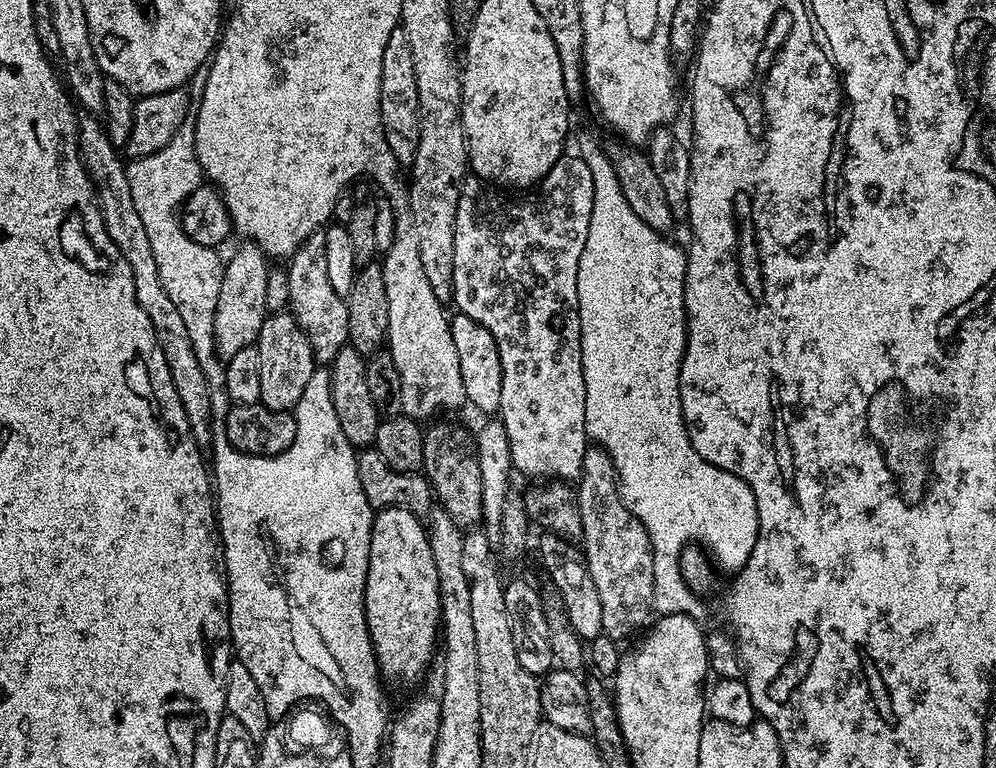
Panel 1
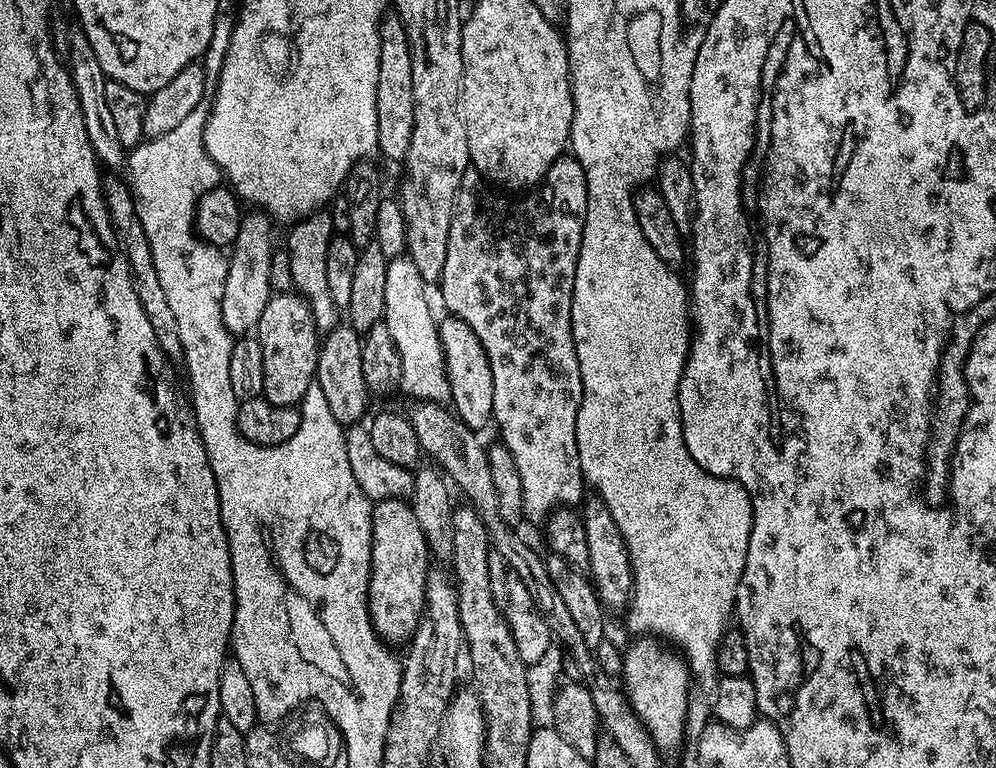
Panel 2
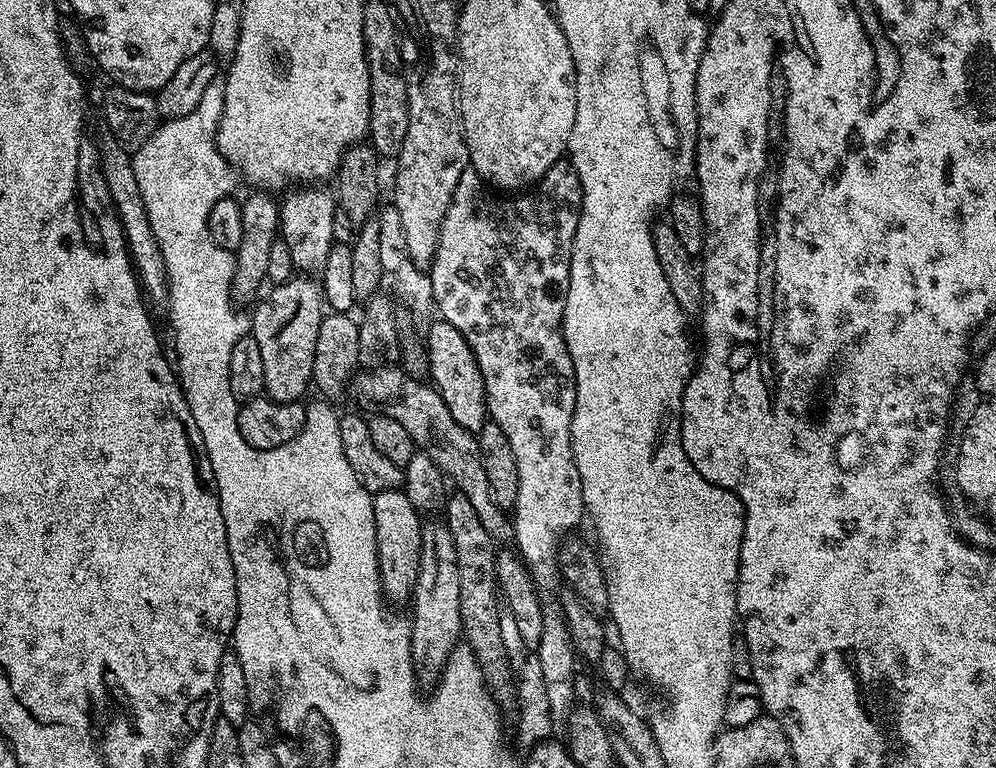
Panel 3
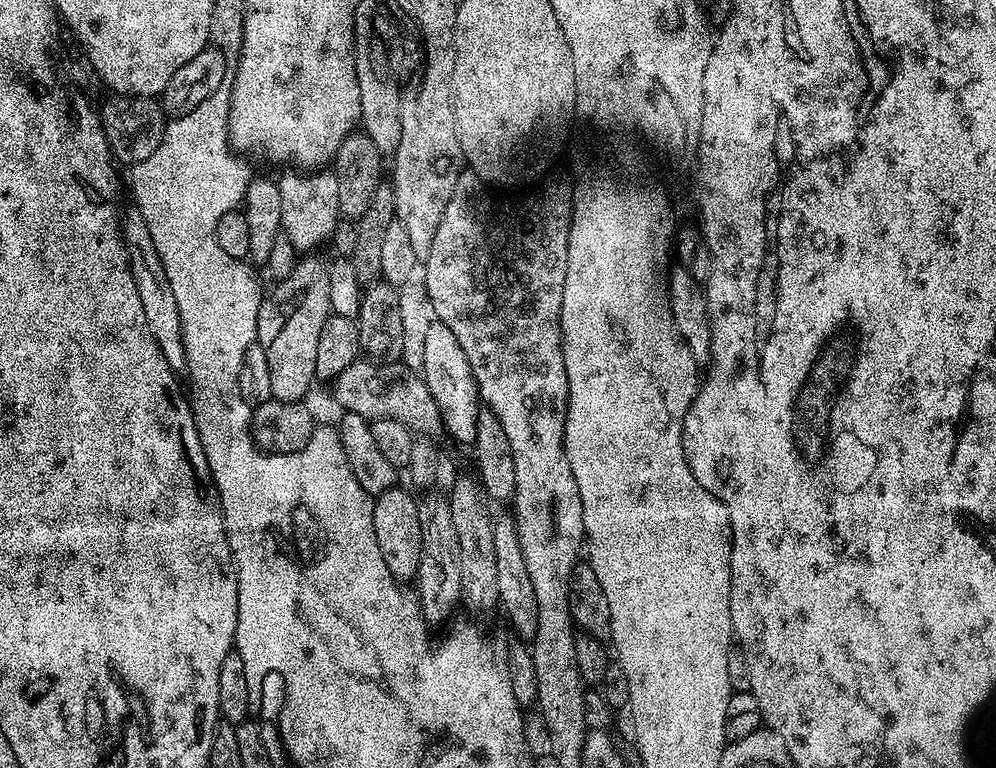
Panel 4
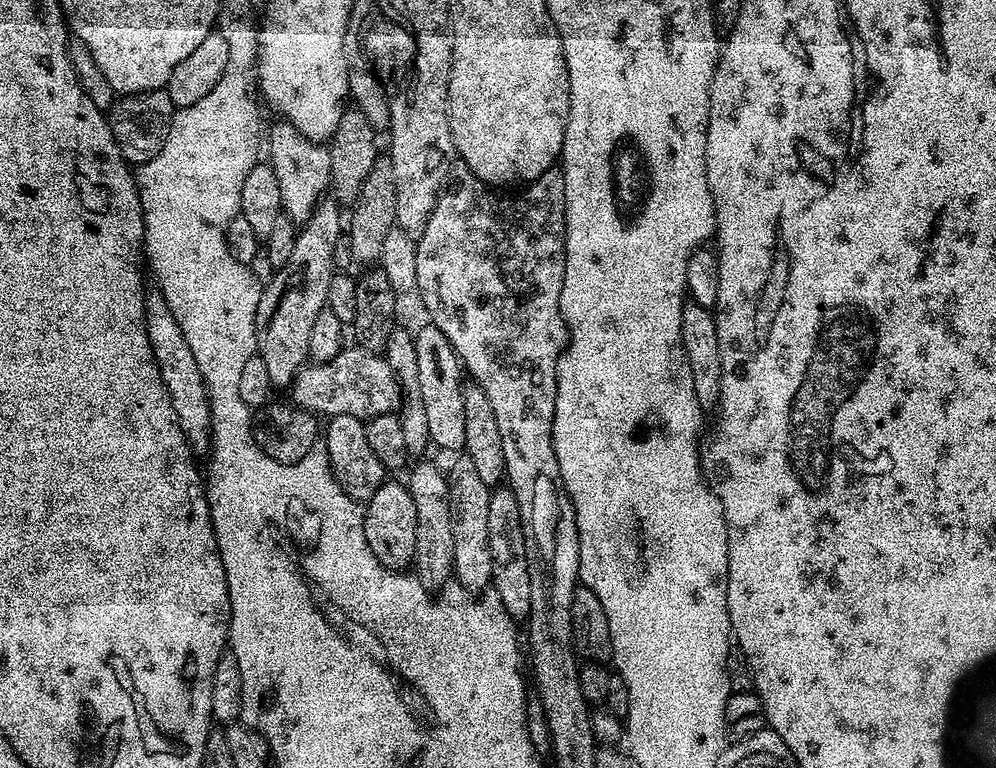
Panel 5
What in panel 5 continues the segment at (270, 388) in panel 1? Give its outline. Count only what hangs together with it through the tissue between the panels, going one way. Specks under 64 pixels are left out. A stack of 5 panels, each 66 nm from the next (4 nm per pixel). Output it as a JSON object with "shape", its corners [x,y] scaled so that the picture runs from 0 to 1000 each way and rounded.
{"shape":[[[326,258],[318,266],[313,283],[298,301],[291,341],[280,350],[277,361],[262,379],[255,423],[255,448],[263,471],[267,471],[274,507],[288,507],[302,479],[310,473],[315,414],[319,414],[329,395],[329,379],[335,358],[335,320],[343,303],[341,275],[342,267],[333,258]]]}

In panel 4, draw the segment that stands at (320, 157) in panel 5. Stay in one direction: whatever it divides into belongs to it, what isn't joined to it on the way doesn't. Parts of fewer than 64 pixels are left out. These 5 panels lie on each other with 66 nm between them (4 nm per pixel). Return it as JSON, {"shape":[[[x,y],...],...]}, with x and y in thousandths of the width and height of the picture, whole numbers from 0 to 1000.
{"shape":[[[289,221],[285,230],[280,230],[283,253],[283,305],[297,323],[298,329],[305,331],[308,323],[317,323],[328,314],[336,299],[341,281],[339,268],[339,232],[333,221]]]}

